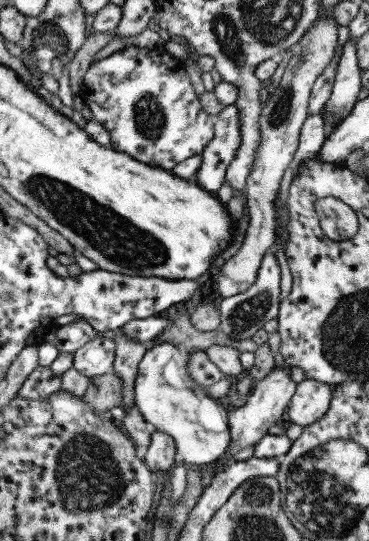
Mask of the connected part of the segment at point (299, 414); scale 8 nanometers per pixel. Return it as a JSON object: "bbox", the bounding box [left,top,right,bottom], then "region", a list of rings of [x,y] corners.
{"bbox":[288,379,332,428],"region":[[[305,379],[297,383],[295,394],[288,404],[291,422],[307,428],[321,420],[329,410],[331,396],[332,386],[328,384]]]}

